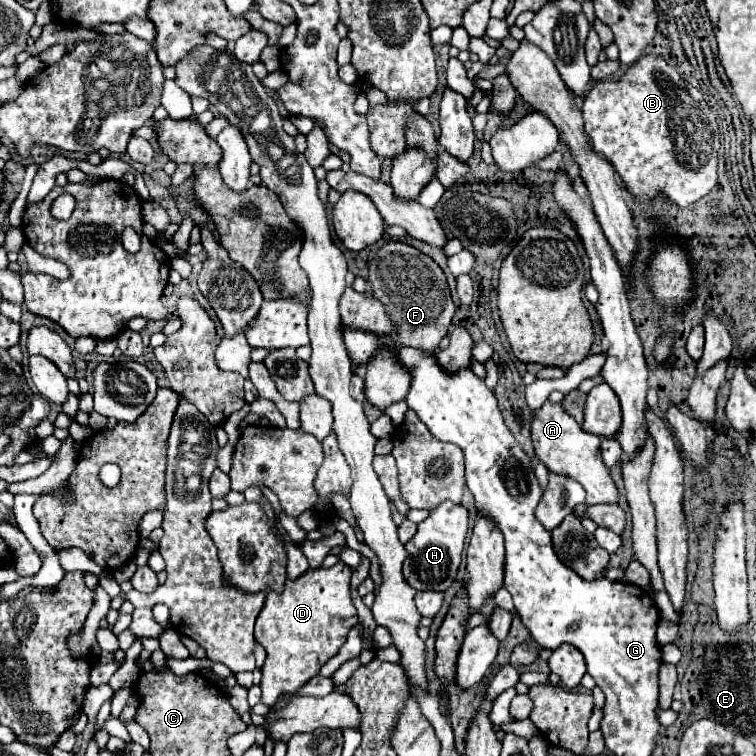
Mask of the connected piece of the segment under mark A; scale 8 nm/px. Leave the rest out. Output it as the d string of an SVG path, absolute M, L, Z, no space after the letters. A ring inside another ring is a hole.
M546 401L540 409L534 411L532 417L532 445L538 459L552 471L552 473L564 473L572 479L576 479L588 493L586 505L598 505L598 503L616 503L618 489L610 477L608 467L602 461L600 455L600 437L590 435L582 431L572 415L568 415L562 407L562 403Z

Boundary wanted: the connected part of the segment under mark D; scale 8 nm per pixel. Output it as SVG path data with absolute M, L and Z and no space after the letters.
M338 561L332 567L308 569L296 581L286 581L284 593L280 595L274 591L268 591L266 605L260 611L256 619L256 629L254 629L256 641L266 649L266 661L262 665L262 681L260 681L264 705L274 707L282 699L280 695L284 693L294 695L302 685L306 685L312 677L320 673L320 667L330 657L334 657L342 647L342 643L346 641L346 635L350 631L348 627L356 619L356 609L350 599L350 575L352 575L352 569Z

